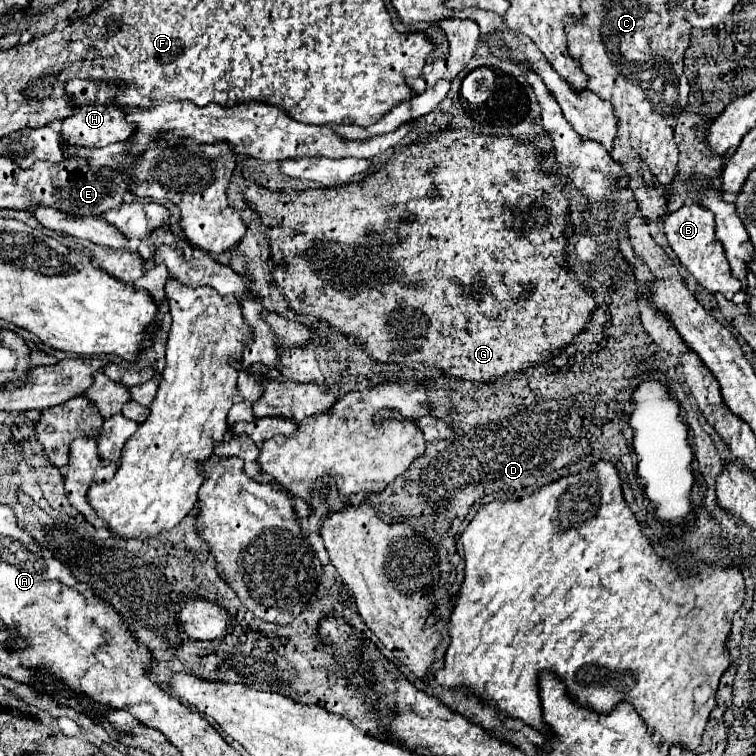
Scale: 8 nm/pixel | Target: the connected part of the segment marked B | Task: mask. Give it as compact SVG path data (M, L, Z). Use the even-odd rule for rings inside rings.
M698 203L682 205L678 211L670 213L664 221L664 235L676 253L678 261L692 273L692 277L710 293L722 293L726 299L732 299L734 293L742 289L742 283L732 275L728 259L724 255L722 243L716 239L716 225L710 211Z

